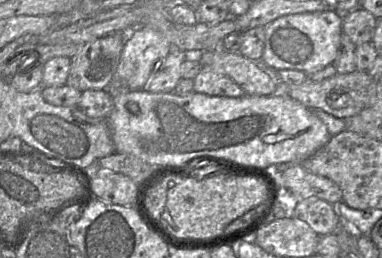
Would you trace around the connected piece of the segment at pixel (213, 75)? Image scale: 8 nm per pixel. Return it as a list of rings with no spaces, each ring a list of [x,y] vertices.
[[[202,68],[193,82],[194,92],[209,96],[241,97],[246,94],[232,79],[208,68]]]

